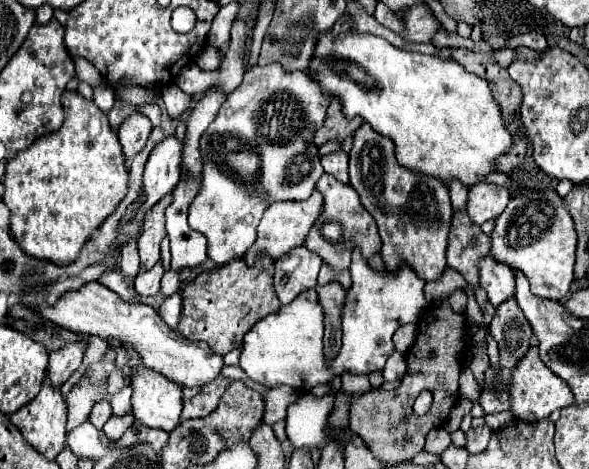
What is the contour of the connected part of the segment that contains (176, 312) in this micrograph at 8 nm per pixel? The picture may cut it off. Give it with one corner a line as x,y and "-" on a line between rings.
173,294
169,296
161,308
159,308
159,316
165,320
165,324
171,328
171,330
177,330
177,324
179,324
179,318
181,318
181,294

